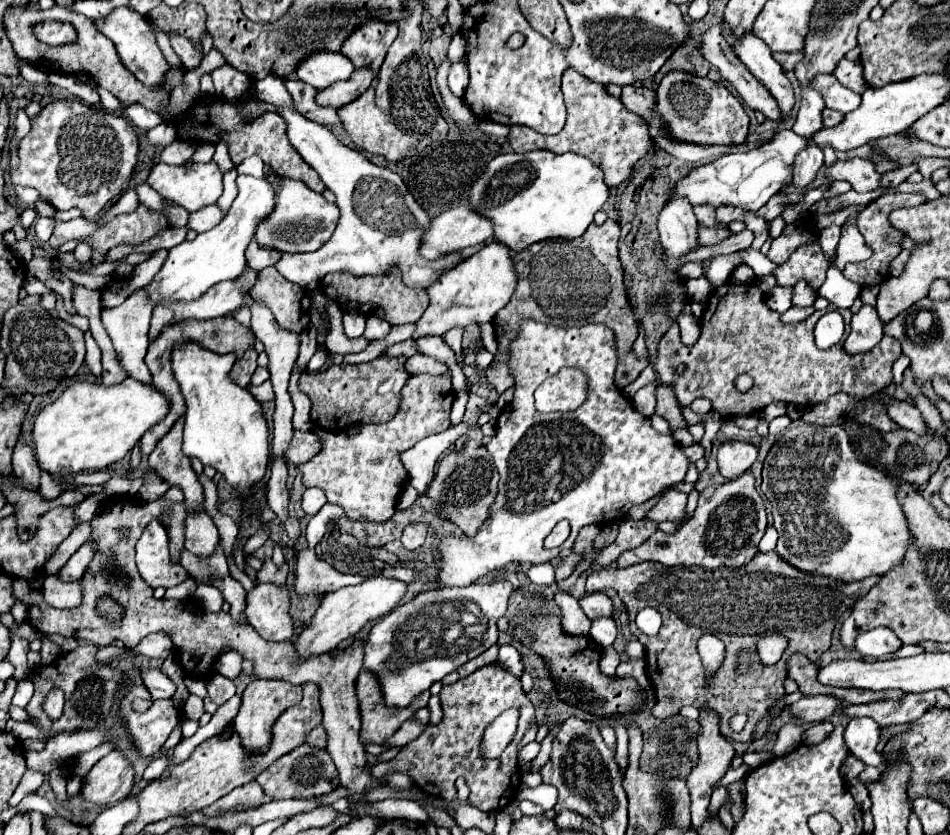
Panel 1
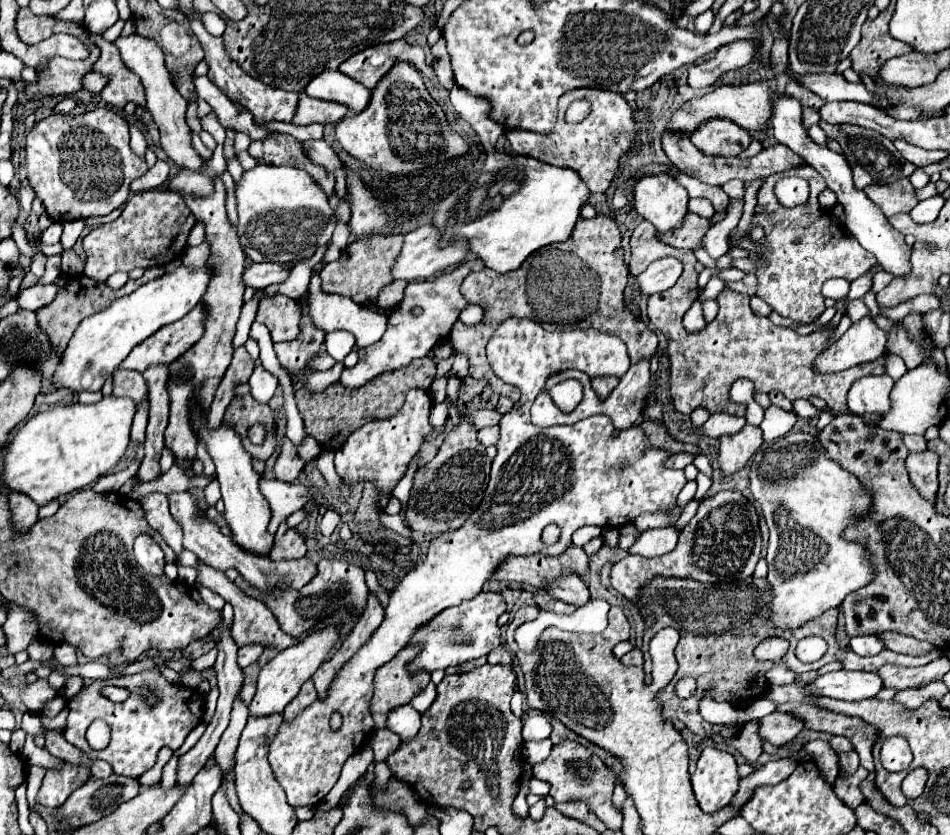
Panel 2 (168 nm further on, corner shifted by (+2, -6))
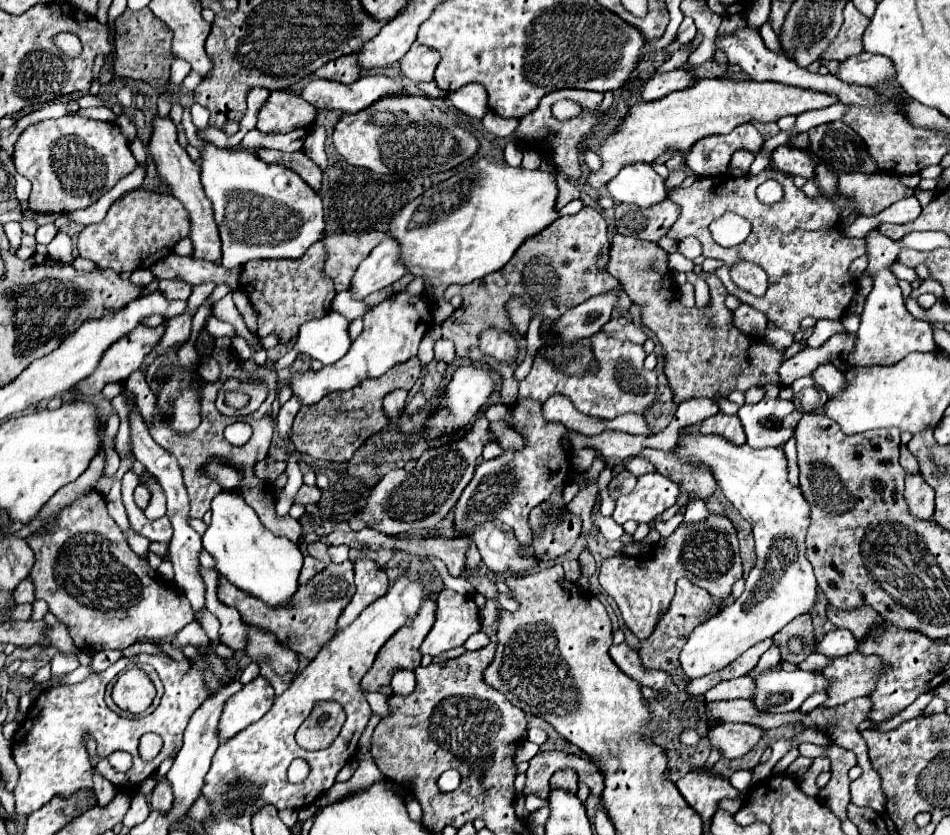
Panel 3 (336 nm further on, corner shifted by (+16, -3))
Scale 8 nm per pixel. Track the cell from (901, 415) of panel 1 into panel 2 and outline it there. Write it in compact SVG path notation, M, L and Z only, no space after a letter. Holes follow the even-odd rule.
M876 375L858 379L848 393L848 409L856 415L874 413L886 415L890 411L890 391L894 387L892 377Z

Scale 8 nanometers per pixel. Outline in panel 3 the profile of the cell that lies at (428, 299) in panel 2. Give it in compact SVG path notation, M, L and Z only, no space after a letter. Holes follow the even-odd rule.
M406 292L392 294L382 304L374 306L372 310L364 314L364 330L352 342L352 348L348 350L344 358L340 358L338 362L330 366L324 366L316 374L296 372L290 378L292 394L300 400L302 406L312 406L312 404L318 404L318 400L322 400L330 392L350 390L366 378L378 378L384 372L388 372L392 366L414 358L422 336L430 328L432 328L432 308L424 294L420 296L408 296Z

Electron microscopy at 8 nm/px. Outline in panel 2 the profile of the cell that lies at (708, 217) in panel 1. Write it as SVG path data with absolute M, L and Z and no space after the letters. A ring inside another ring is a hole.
M690 199L688 209L690 209L692 213L696 213L696 215L704 217L704 219L710 219L710 217L716 213L716 211L714 211L714 207L712 207L706 199Z

